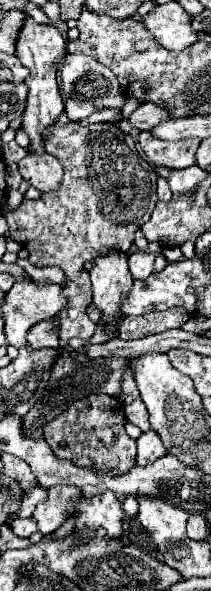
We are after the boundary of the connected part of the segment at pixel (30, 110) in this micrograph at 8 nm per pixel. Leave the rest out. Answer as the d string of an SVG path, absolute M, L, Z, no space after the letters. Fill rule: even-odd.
M28 17L28 21L24 21L24 29L20 31L20 41L16 43L16 57L22 61L24 67L30 69L30 77L24 81L30 87L30 91L28 91L28 103L26 103L26 111L24 111L22 129L28 133L28 137L32 141L30 151L44 153L42 131L48 129L50 125L54 125L56 117L64 111L64 101L60 97L57 71L66 57L66 43L56 27L38 25Z

